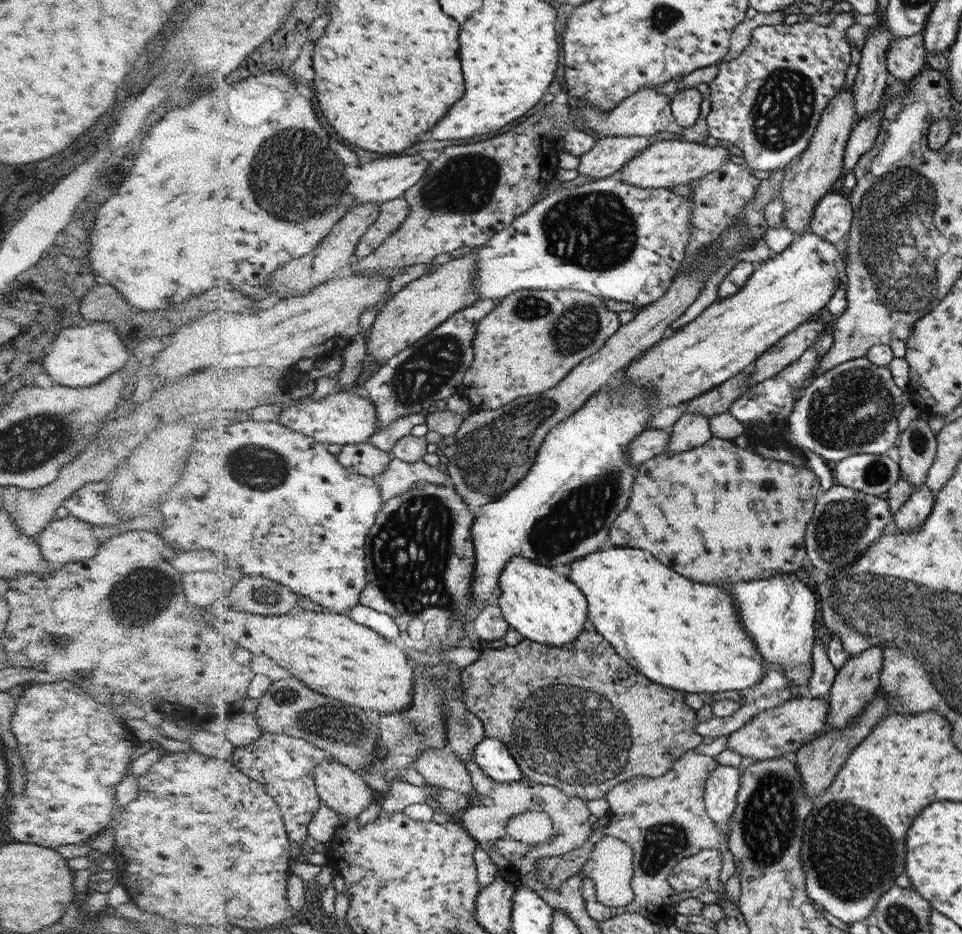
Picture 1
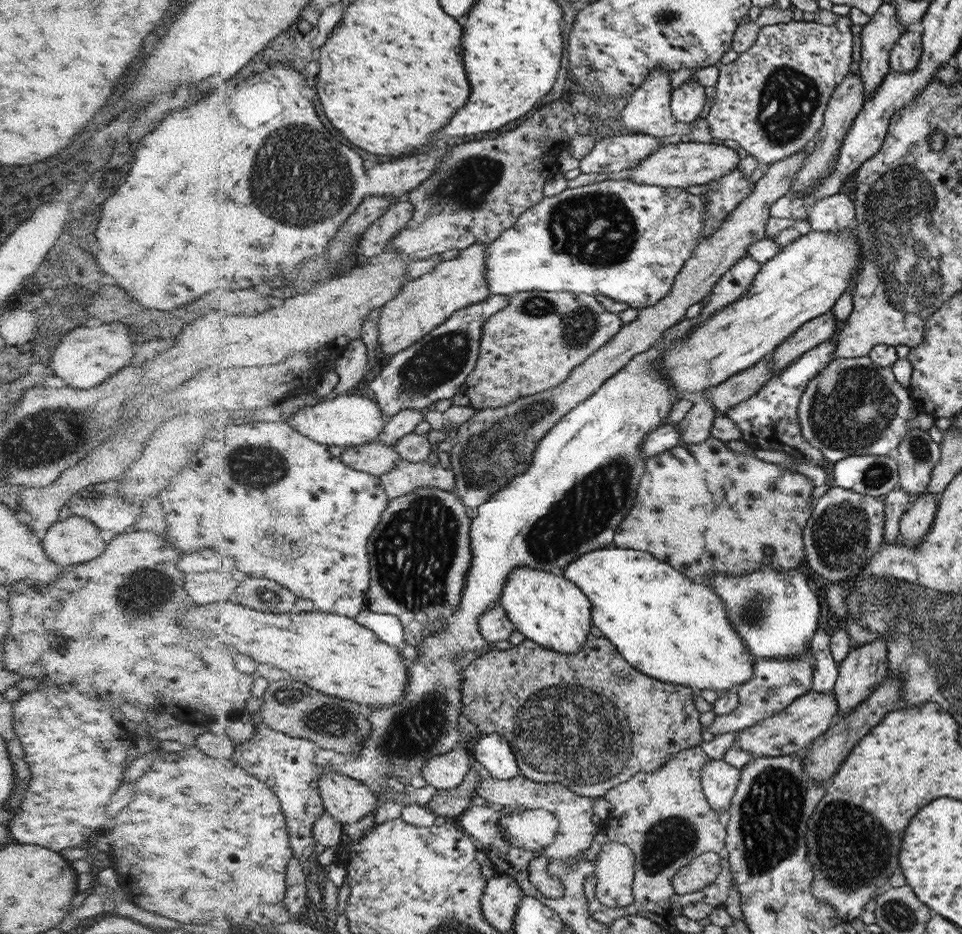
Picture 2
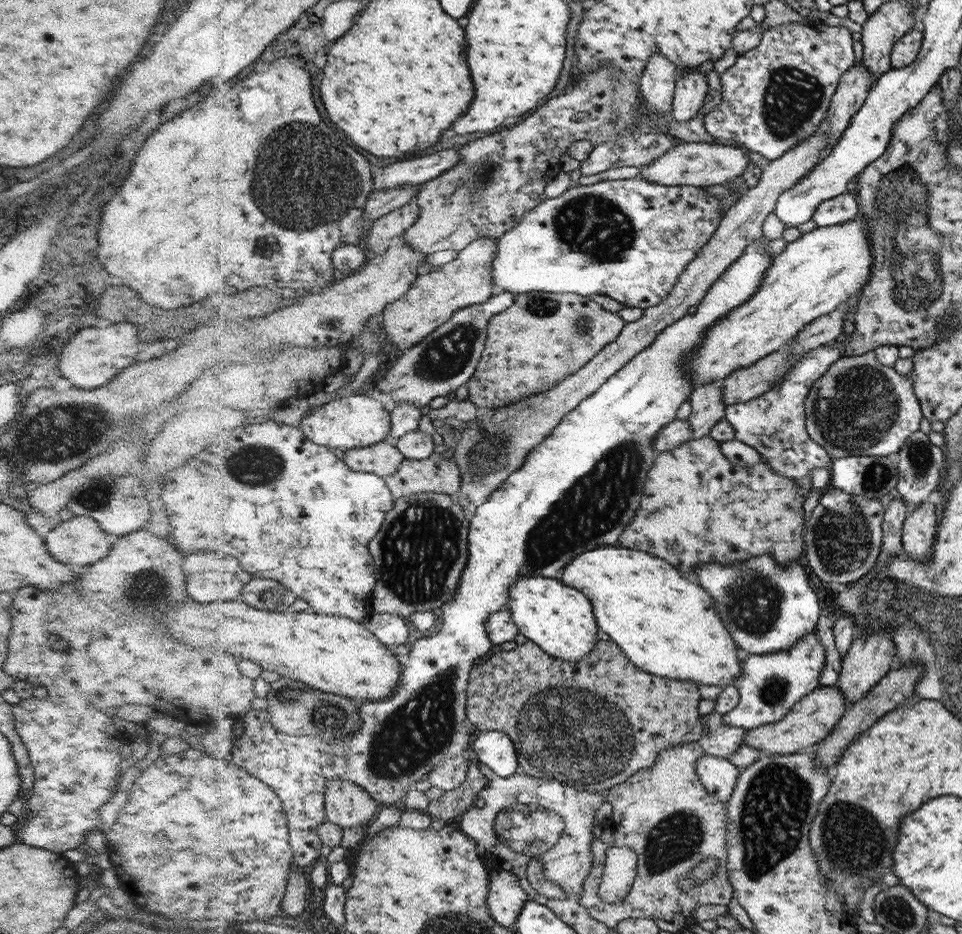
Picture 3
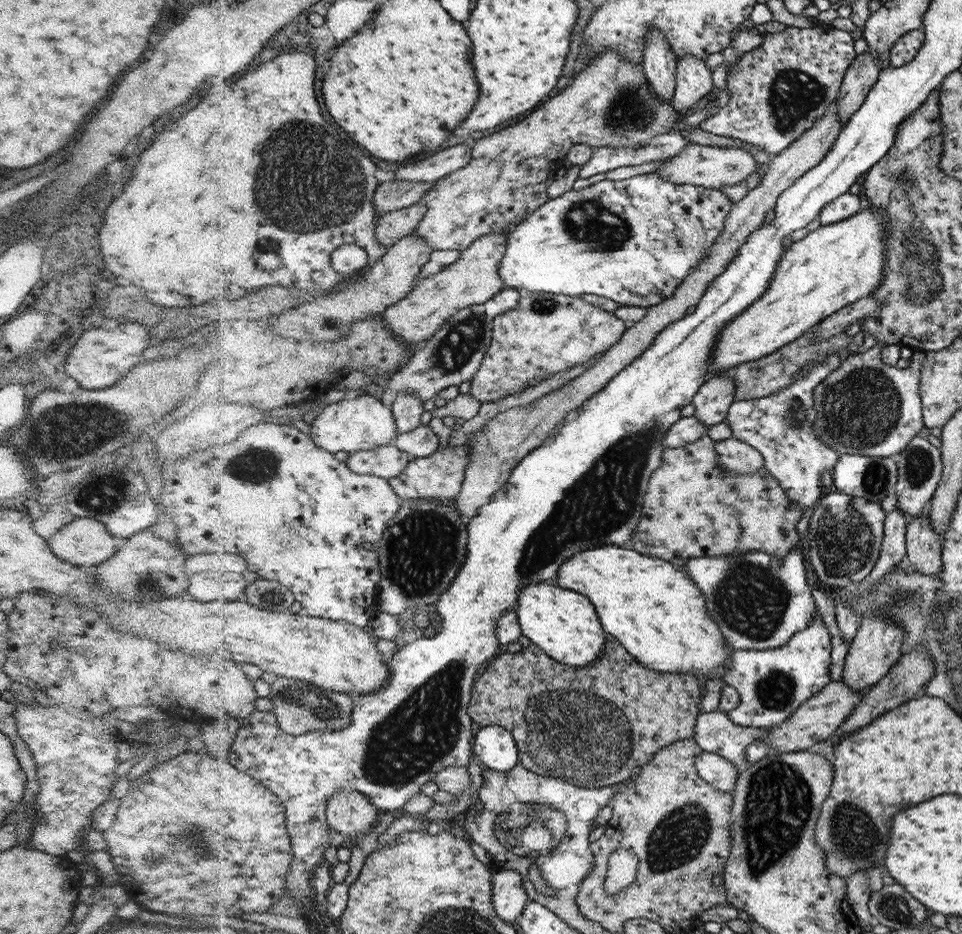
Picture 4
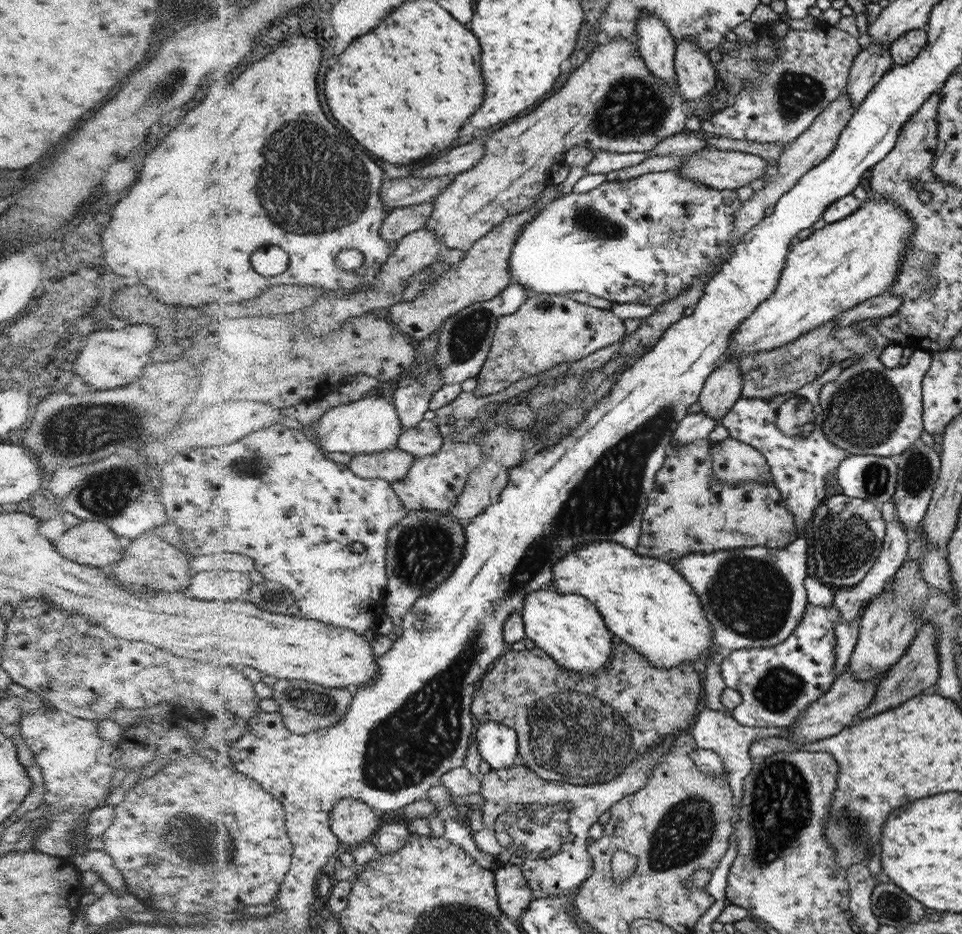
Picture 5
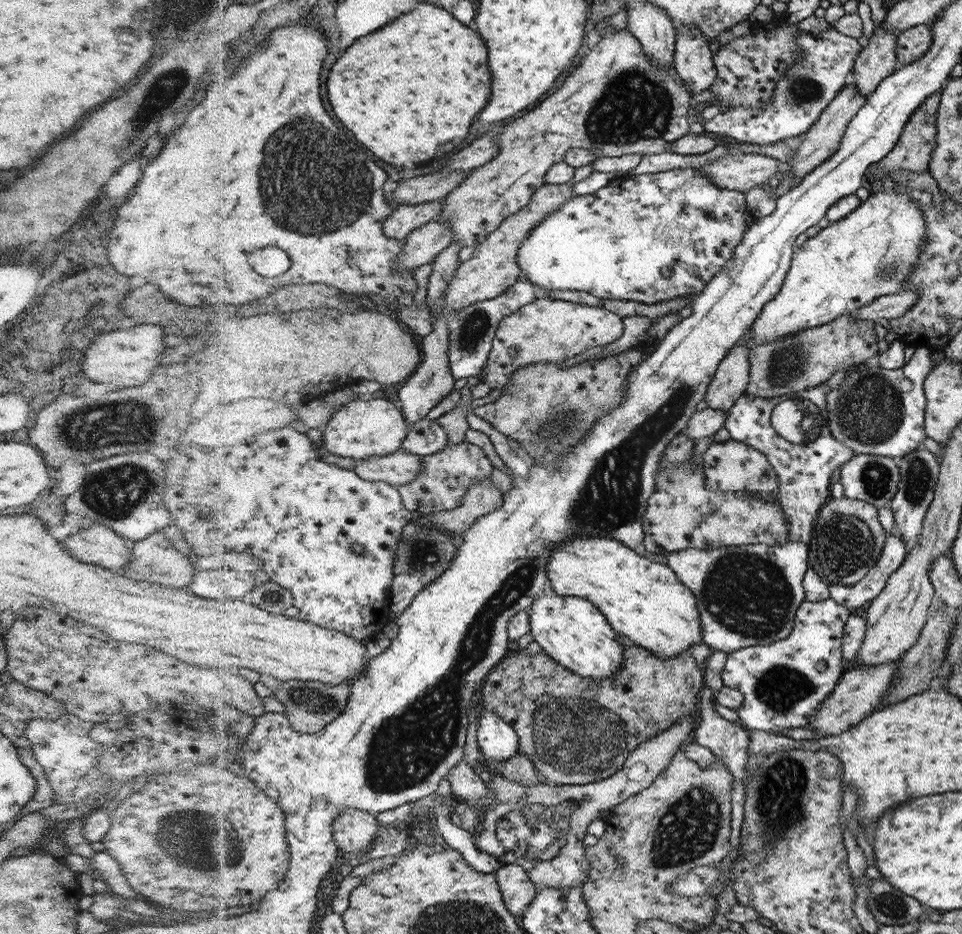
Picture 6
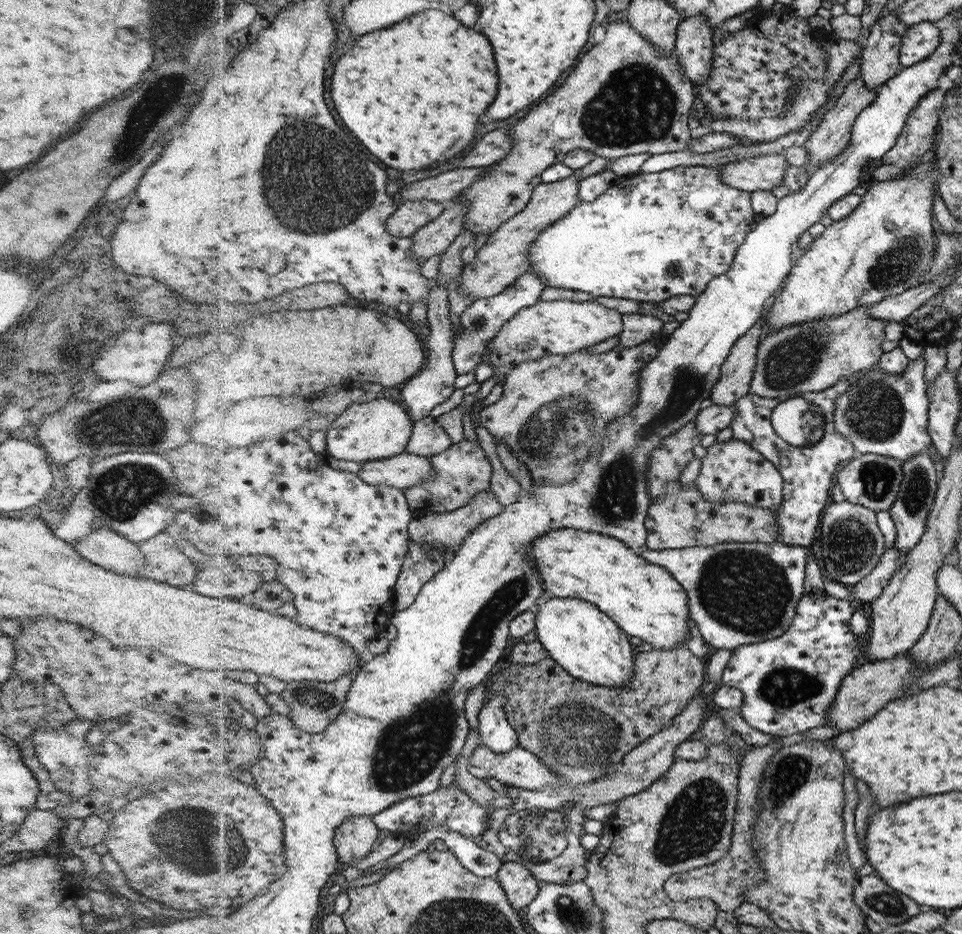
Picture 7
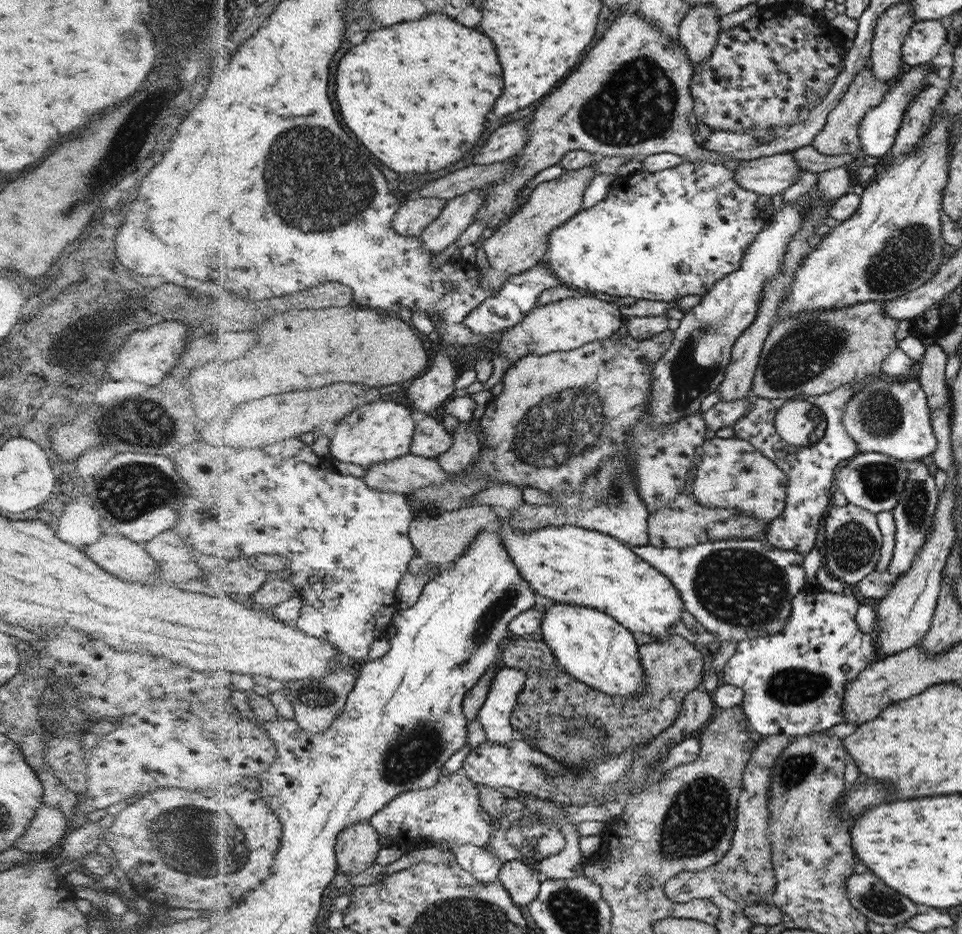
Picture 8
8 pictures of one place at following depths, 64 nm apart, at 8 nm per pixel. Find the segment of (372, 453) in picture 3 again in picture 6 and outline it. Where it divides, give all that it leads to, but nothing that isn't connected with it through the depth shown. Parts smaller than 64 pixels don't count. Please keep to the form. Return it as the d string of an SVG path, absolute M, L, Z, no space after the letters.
M402 448L391 455L356 460L355 471L364 477L364 480L388 481L399 487L418 479L422 467L424 467L424 457Z

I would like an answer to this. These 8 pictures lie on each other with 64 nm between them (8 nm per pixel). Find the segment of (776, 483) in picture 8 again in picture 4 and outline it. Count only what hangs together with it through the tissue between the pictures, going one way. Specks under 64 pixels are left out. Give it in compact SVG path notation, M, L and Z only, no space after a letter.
M728 438L716 443L716 456L724 472L728 473L754 473L764 467L764 458L761 452L749 444Z

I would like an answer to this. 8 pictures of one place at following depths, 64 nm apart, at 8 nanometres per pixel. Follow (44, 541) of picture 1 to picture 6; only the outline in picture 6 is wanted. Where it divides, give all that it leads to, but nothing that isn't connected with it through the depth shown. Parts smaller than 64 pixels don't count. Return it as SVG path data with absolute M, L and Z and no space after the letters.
M88 523L85 528L66 537L62 544L76 558L124 574L124 567L132 561L132 548L126 547L124 537L102 523Z

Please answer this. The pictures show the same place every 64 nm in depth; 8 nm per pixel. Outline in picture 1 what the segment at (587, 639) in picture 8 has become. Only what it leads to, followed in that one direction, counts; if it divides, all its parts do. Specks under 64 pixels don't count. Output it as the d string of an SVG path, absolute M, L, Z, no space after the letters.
M512 555L512 559L508 559L504 571L500 572L498 595L504 620L525 639L560 646L572 643L580 631L584 631L588 602L579 585L530 557Z

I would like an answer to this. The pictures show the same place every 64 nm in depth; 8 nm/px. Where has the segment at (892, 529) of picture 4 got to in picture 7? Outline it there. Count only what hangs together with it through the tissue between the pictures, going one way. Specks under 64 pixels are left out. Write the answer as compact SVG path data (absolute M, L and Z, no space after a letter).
M895 545L886 547L878 566L872 572L864 576L864 579L853 585L834 582L826 576L824 580L824 590L828 595L838 598L838 600L850 600L852 604L863 605L865 602L872 602L884 591L884 587L890 582L890 578L902 565L902 555Z

